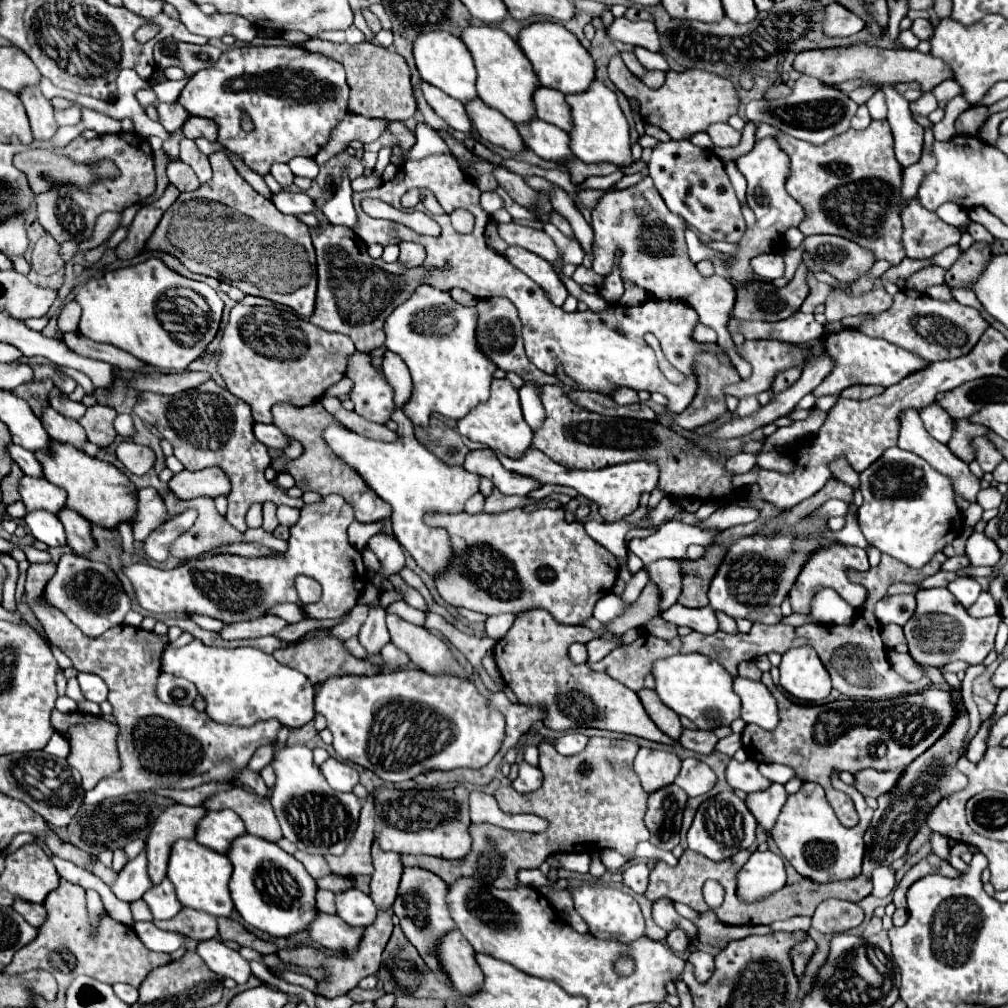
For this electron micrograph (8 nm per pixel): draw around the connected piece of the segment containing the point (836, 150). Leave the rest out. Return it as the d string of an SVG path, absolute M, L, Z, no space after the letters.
M885 119L871 121L869 127L863 131L849 129L829 139L829 143L821 147L793 139L787 133L779 133L775 139L791 159L791 173L787 177L785 189L805 209L805 219L799 223L799 231L803 235L813 235L813 233L839 235L873 251L875 259L889 261L891 265L901 263L901 259L905 257L905 249L901 243L901 209L905 203L901 197L903 169L895 159L893 137Z

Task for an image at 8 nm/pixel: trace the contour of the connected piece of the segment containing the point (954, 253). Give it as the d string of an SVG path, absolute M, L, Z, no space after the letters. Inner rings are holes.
M953 245L953 247L947 247L945 251L937 253L937 255L933 257L933 263L939 265L939 267L943 267L943 269L949 269L949 267L959 259L959 255L961 255L959 245Z

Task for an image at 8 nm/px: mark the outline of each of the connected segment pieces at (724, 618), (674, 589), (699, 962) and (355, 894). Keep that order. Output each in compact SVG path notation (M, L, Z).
M715 611L715 617L719 621L719 629L723 629L727 633L737 633L737 625L735 625L735 621L729 615L725 615L721 611Z
M661 559L649 567L651 581L661 589L661 609L669 609L681 595L683 587L683 565L689 559Z
M697 949L689 955L689 963L695 965L695 977L697 977L699 981L709 979L711 973L713 973L713 969L715 969L713 955L709 955L709 953L705 953L705 951L697 951Z
M347 889L337 895L337 915L351 923L351 925L361 925L369 927L377 919L377 907L369 895L365 895L359 889Z

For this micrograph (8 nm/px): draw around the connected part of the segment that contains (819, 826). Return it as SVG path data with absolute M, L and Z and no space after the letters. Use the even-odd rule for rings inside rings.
M833 771L831 781L837 781L839 791L847 793L853 799L855 809L859 813L857 827L853 827L853 829L843 827L839 823L833 807L827 803L823 787L817 783L805 783L805 785L801 785L801 789L797 793L787 797L787 803L783 805L781 815L771 831L771 837L777 843L781 855L795 867L795 871L817 883L851 879L861 873L861 861L863 861L863 853L865 853L863 835L873 817L873 809L867 807L863 795L859 791L855 791L851 785L845 785L839 779L837 771Z

